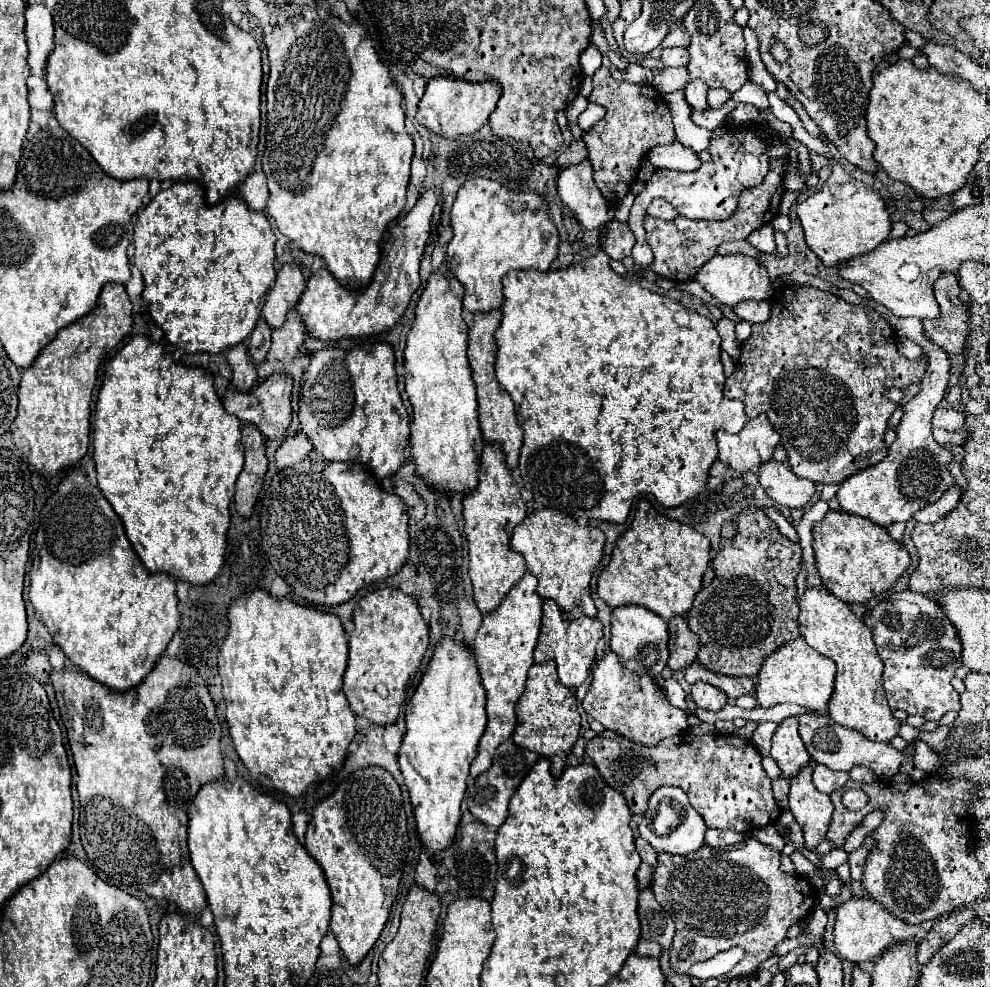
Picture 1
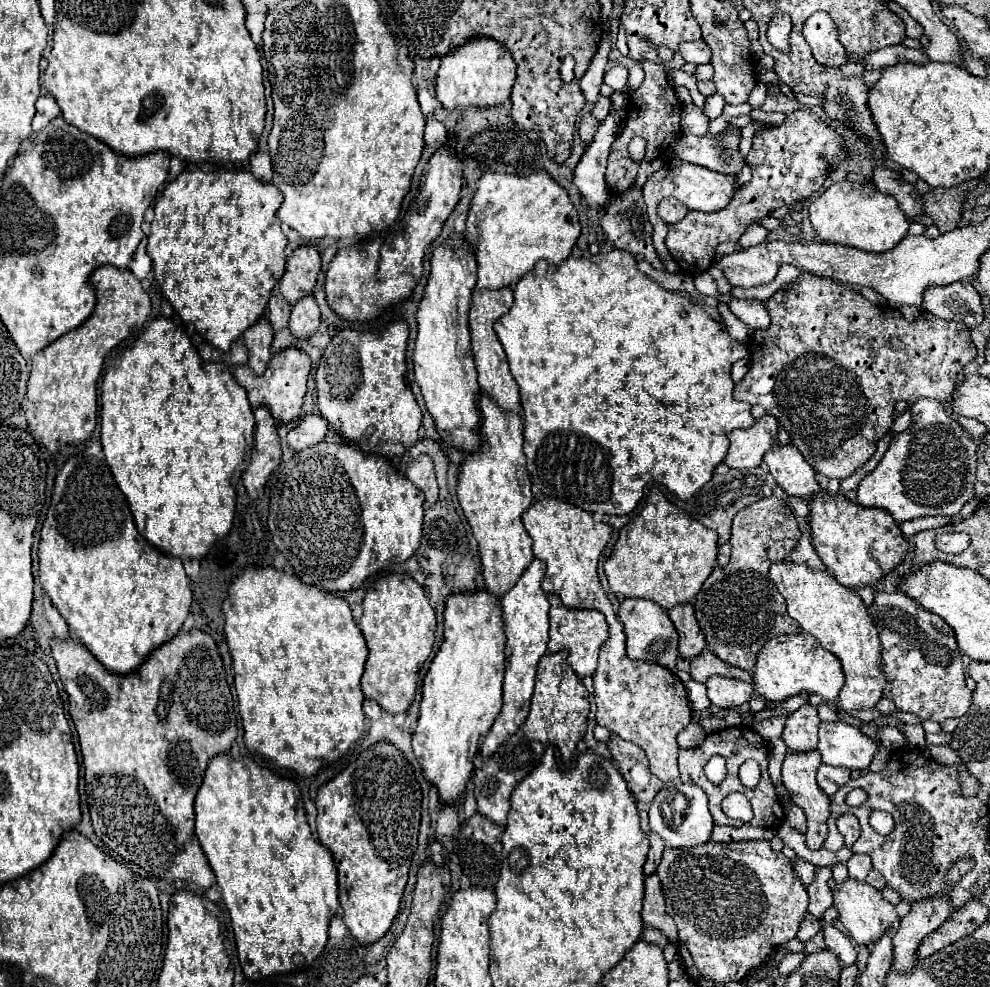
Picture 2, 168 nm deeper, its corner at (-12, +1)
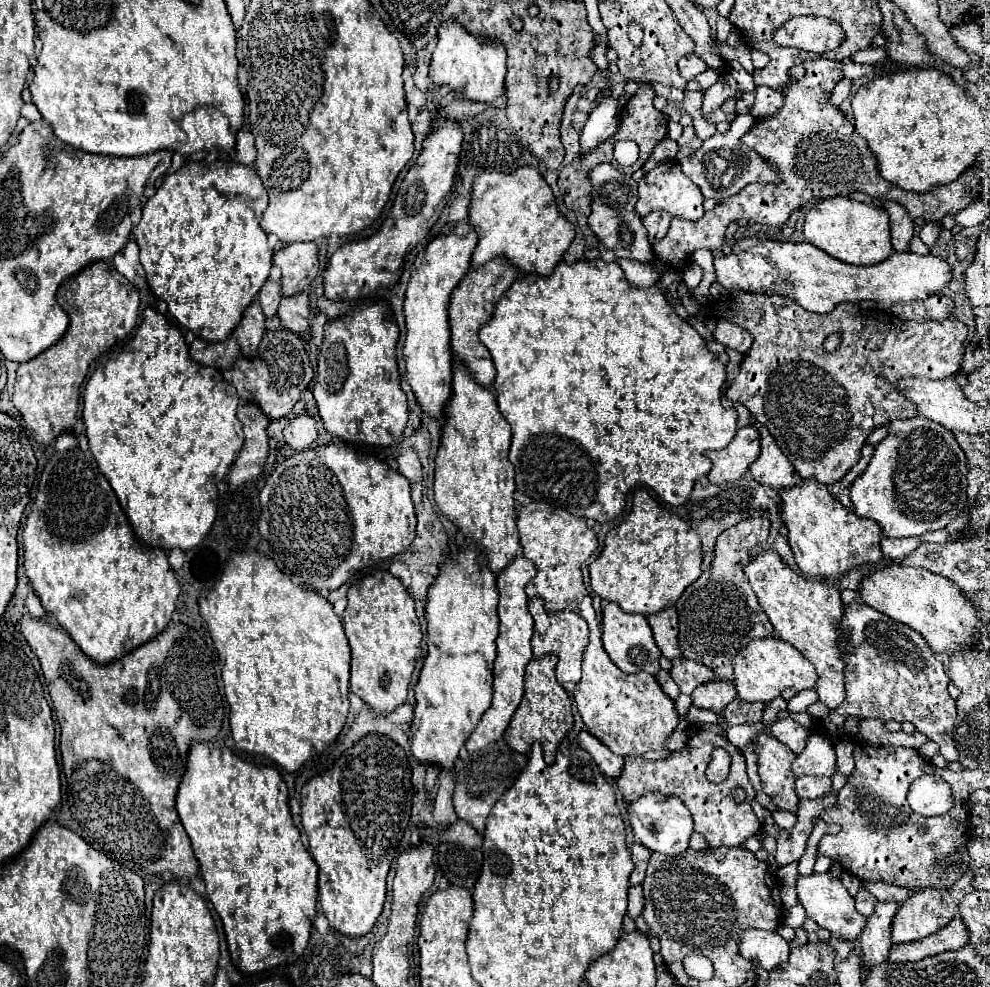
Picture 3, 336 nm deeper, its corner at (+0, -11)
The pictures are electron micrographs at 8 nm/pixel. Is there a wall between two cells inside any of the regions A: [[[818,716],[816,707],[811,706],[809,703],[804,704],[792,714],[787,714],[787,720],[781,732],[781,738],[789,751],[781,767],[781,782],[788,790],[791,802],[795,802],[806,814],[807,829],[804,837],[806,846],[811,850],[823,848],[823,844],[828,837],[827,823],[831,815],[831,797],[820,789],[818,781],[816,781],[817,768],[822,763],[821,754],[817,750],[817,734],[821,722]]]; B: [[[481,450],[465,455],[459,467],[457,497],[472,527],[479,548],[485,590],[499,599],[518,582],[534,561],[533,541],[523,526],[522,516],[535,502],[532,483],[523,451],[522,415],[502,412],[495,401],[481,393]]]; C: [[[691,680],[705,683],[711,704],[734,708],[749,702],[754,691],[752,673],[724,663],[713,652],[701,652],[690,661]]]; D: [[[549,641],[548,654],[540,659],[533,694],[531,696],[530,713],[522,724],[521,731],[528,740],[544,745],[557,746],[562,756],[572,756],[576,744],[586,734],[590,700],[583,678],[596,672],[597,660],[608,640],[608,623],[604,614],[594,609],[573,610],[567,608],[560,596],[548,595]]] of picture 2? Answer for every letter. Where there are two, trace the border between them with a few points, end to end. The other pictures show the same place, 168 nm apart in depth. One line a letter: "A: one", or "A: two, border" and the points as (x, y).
A: two, border (816, 749), (802, 751), (788, 752)
B: one
C: two, border (704, 682), (711, 675), (724, 675), (752, 683)
D: two, border (548, 653), (564, 650), (567, 653), (566, 661), (568, 666), (581, 681)

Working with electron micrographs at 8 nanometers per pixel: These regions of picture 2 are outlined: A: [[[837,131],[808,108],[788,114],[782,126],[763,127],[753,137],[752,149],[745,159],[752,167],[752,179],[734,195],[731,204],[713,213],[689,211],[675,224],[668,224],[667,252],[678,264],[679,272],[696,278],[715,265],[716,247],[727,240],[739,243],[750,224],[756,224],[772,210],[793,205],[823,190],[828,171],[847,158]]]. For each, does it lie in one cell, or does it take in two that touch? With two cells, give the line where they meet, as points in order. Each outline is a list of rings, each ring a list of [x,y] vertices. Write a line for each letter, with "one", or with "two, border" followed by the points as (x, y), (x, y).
A: one

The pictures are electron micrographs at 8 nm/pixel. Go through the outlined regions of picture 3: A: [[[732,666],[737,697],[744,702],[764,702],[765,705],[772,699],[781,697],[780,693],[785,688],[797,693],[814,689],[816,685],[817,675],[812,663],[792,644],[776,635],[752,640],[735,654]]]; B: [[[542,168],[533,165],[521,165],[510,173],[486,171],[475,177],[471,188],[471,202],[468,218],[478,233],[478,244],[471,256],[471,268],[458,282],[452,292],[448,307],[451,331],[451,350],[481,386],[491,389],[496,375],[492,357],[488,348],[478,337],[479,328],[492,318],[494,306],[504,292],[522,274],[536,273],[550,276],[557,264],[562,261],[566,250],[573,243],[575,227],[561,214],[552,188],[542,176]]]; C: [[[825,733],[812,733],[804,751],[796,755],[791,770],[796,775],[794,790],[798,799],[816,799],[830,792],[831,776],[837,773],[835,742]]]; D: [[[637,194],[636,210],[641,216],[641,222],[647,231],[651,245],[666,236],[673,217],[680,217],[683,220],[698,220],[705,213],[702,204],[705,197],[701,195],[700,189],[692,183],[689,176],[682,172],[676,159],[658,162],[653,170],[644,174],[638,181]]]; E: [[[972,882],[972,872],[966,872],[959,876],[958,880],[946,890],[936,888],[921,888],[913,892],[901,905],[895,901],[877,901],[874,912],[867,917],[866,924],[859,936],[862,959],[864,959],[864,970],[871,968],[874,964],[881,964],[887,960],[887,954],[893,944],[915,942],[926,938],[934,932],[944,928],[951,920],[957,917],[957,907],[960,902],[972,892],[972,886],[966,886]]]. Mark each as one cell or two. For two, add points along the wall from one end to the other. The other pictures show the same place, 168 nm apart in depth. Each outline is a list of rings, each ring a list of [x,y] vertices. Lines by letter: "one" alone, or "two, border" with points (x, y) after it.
A: one
B: two, border (471, 266), (484, 263), (495, 255), (500, 254), (506, 256), (521, 274)
C: two, border (796, 777), (803, 774), (827, 775), (829, 777)
D: two, border (673, 216), (667, 211), (655, 209), (641, 217)
E: two, border (899, 905), (891, 922), (890, 939), (893, 943)

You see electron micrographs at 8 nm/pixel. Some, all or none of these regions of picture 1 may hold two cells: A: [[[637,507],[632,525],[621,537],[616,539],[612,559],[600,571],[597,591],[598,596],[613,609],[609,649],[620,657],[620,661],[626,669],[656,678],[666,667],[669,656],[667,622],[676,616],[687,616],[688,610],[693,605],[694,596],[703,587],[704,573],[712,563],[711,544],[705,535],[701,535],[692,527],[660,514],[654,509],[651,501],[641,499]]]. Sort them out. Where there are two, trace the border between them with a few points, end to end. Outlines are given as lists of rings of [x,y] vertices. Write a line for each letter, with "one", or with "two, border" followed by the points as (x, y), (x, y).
A: two, border (613, 610), (621, 604), (640, 604), (667, 621)

